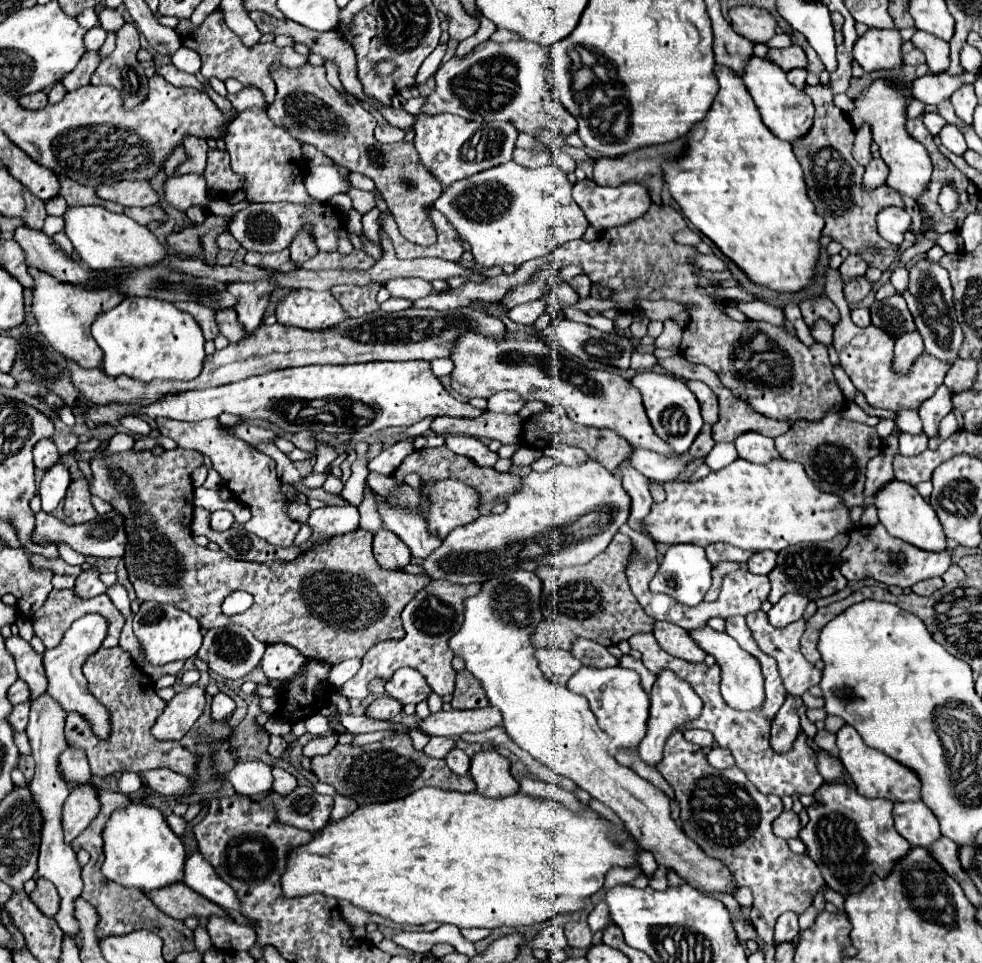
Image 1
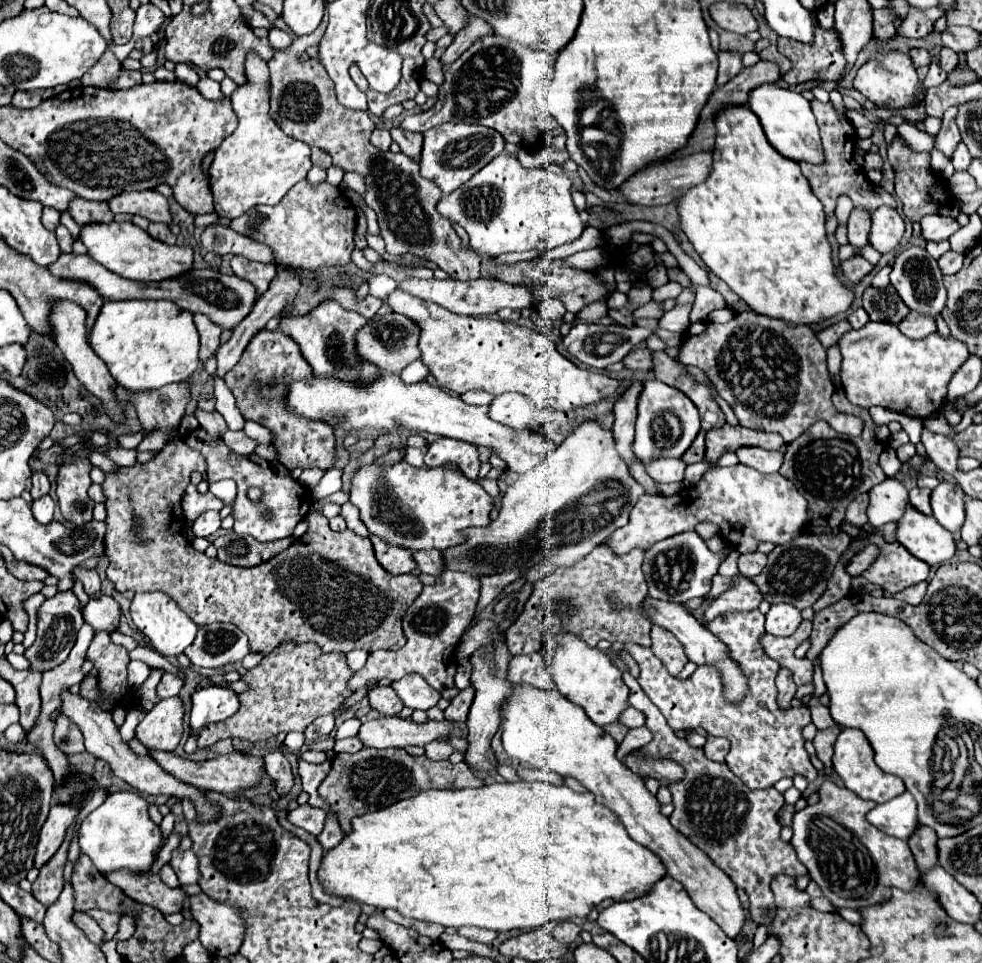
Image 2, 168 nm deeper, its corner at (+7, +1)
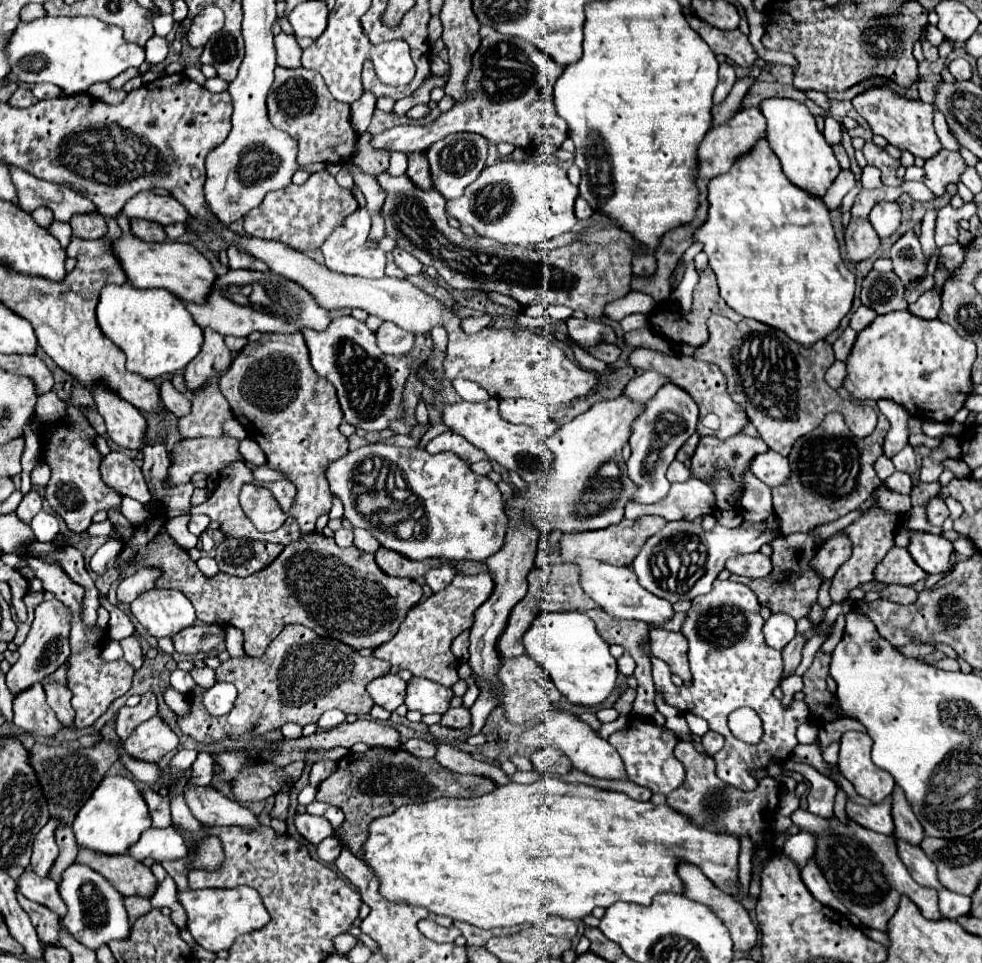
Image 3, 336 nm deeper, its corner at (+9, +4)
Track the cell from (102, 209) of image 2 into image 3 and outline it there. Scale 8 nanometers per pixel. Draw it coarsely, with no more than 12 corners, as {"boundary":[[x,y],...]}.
{"boundary":[[98,210],[74,214],[70,226],[76,236],[106,236],[106,216]]}

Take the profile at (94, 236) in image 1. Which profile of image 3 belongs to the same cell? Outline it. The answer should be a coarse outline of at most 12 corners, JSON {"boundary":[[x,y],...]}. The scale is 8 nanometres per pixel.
{"boundary":[[186,242],[110,244],[134,288],[202,302],[216,274]]}

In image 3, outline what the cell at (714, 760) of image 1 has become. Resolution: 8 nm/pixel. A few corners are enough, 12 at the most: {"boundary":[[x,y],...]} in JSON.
{"boundary":[[708,730],[702,736],[706,754],[714,756],[724,748],[724,736]]}

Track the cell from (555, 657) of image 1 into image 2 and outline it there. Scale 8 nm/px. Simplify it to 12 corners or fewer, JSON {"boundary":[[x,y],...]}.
{"boundary":[[544,653],[510,659],[508,679],[556,691]]}

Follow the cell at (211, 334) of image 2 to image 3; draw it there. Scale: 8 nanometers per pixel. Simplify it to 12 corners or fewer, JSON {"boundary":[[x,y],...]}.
{"boundary":[[204,328],[200,354],[186,366],[186,386],[196,390],[228,370],[232,352],[222,334]]}

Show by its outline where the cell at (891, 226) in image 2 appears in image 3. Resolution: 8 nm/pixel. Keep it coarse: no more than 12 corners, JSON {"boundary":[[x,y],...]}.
{"boundary":[[880,202],[868,220],[880,238],[900,226],[900,206]]}

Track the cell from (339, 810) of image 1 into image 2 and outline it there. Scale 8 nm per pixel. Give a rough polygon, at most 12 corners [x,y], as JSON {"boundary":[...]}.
{"boundary":[[334,813],[326,817],[326,827],[318,835],[324,853],[336,847],[344,833]]}

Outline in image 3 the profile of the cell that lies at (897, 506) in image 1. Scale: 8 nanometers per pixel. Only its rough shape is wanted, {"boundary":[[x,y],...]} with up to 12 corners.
{"boundary":[[912,532],[908,552],[928,574],[950,570],[952,542]]}

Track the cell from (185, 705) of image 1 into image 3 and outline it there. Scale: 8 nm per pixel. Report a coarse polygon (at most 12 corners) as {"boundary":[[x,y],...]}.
{"boundary":[[156,714],[122,746],[138,760],[160,762],[178,736]]}

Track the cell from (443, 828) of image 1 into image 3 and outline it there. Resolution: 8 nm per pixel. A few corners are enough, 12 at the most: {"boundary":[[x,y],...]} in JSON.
{"boundary":[[542,778],[370,822],[386,900],[478,928],[738,894],[740,842]]}

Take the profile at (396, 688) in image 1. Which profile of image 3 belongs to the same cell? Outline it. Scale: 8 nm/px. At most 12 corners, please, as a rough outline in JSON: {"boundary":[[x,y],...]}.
{"boundary":[[410,678],[408,710],[444,714],[454,692],[428,678]]}

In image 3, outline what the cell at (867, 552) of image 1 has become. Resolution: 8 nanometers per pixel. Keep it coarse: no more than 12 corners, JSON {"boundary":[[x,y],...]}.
{"boundary":[[892,546],[874,570],[882,584],[912,586],[928,574],[906,548]]}

